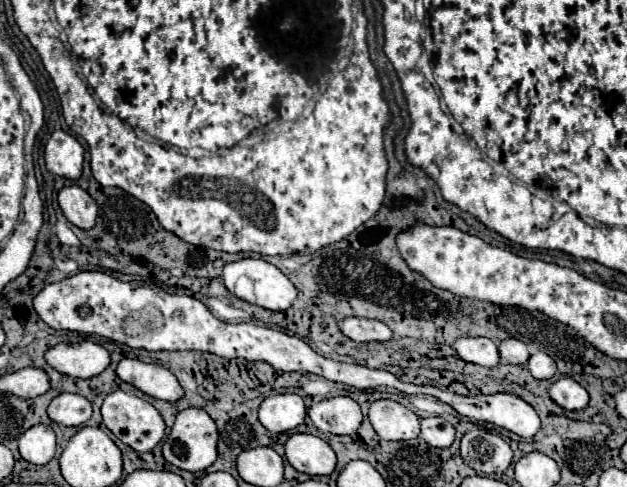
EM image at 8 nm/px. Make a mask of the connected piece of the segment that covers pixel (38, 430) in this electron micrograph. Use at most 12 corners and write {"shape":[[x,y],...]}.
{"shape":[[32,426],[20,436],[24,460],[42,466],[54,458],[52,426]]}

